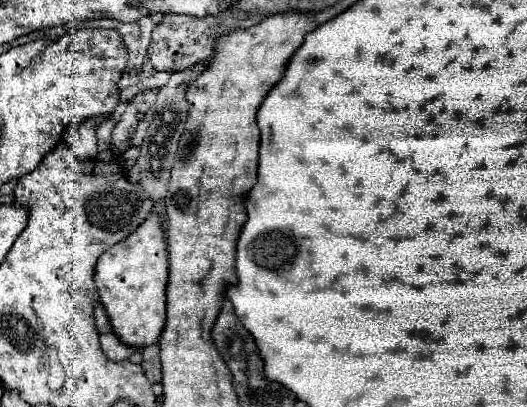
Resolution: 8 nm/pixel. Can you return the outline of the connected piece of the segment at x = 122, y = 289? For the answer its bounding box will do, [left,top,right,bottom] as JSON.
[94,218,168,350]

